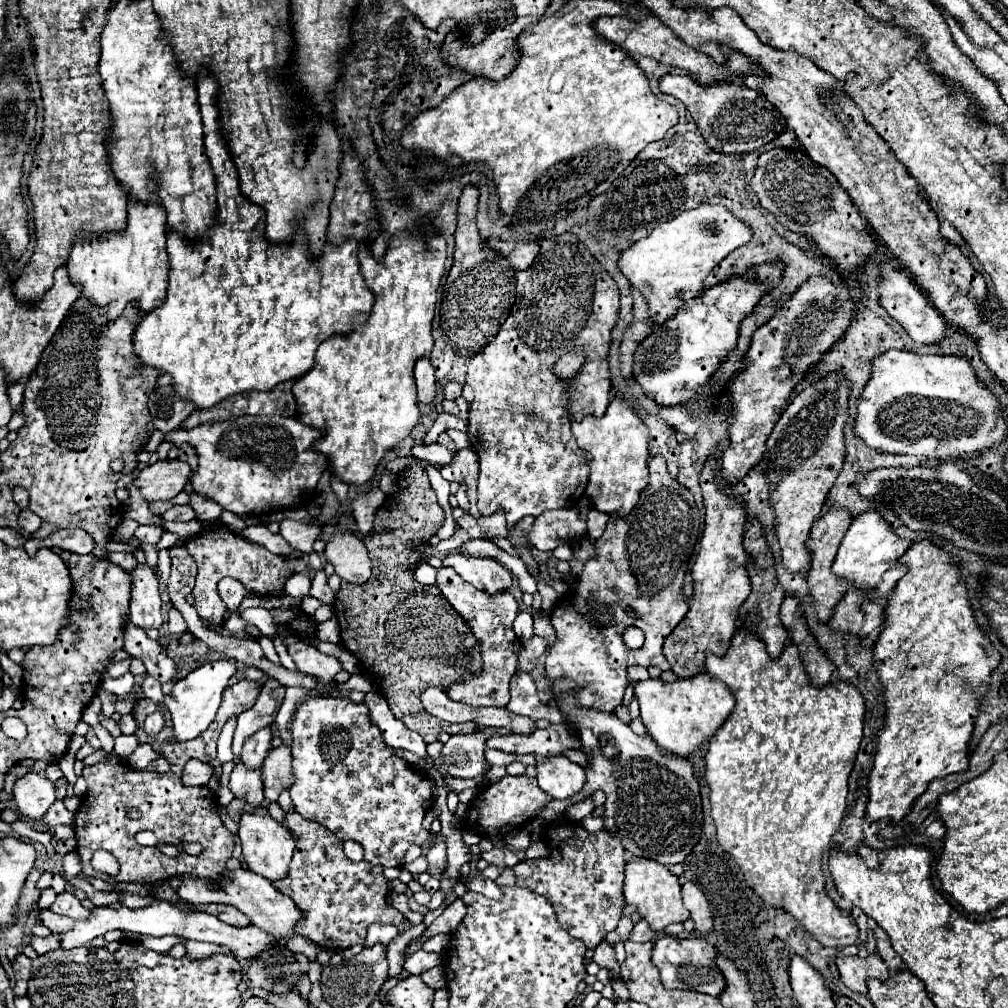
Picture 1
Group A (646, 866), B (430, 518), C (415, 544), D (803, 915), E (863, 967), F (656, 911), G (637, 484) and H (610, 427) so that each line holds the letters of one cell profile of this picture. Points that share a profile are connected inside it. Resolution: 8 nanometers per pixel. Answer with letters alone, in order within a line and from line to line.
A F
B C
D
E
G H

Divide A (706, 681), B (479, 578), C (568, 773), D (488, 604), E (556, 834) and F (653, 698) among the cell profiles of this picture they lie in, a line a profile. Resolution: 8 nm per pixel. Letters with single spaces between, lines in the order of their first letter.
A F
B
C
D
E

